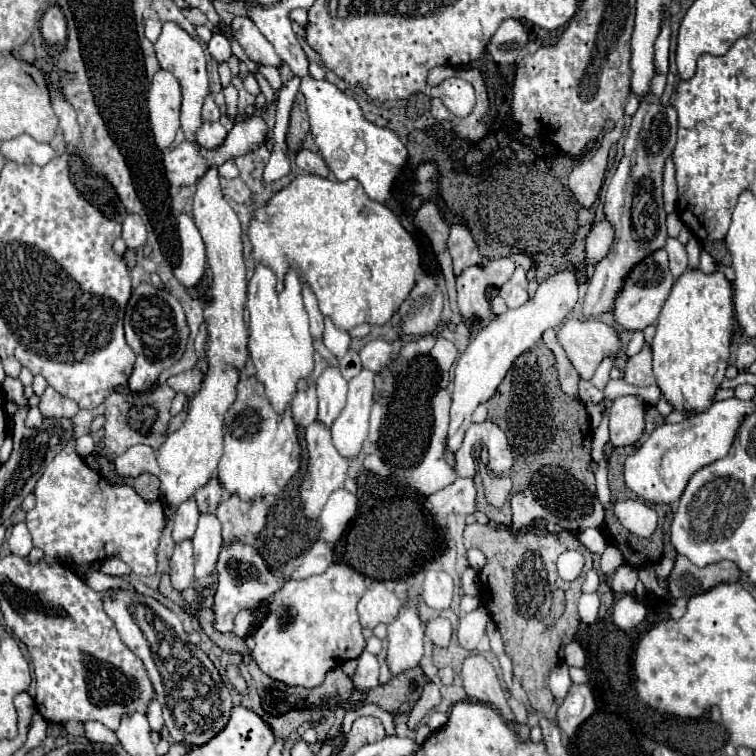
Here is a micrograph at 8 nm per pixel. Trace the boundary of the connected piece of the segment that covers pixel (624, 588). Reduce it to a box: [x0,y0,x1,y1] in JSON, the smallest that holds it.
[612,565,638,593]

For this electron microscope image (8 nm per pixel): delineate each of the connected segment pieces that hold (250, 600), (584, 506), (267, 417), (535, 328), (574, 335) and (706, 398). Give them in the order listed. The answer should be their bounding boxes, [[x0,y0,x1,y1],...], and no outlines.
[[214,543,284,631],[510,467,604,531],[218,377,300,501],[446,271,578,453],[558,319,622,379],[652,269,732,413]]

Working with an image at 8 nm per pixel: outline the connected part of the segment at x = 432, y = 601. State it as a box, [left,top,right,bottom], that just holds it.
[422,571,454,609]

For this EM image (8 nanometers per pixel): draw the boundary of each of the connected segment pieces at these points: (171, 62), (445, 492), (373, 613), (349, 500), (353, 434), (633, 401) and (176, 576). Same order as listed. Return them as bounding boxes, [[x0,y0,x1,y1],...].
[[154,23,208,147],[422,477,476,517],[358,581,402,629],[318,489,358,543],[332,369,374,459],[610,397,644,445],[170,541,194,593]]

